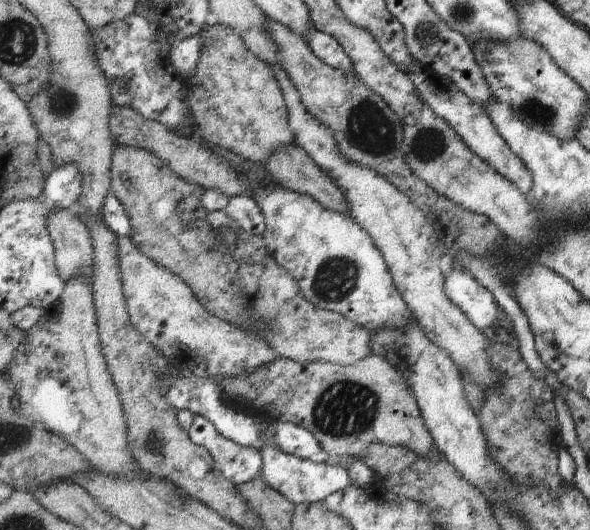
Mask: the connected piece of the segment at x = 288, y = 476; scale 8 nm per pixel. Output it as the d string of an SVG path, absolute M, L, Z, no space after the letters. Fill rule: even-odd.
M271 438L266 442L261 441L261 445L260 452L263 464L260 477L272 489L281 493L296 506L298 504L322 502L331 493L343 490L351 484L349 473L342 466L335 465L335 463L330 465L297 458L295 455L290 455L278 449Z

